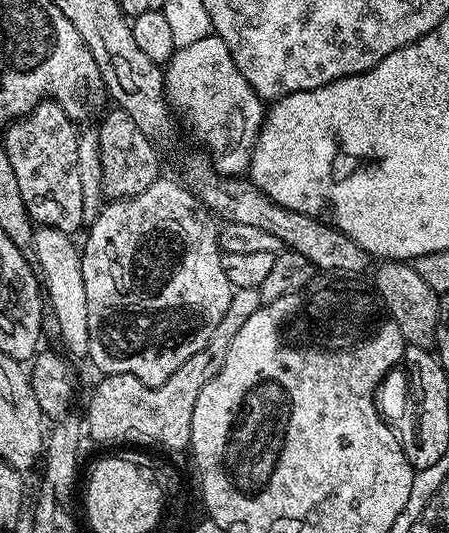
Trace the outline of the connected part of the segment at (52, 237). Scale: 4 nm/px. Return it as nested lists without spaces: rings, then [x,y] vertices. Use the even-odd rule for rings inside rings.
[[[57,228],[35,229],[32,237],[31,251],[36,252],[35,263],[40,263],[42,273],[42,288],[46,293],[46,304],[55,325],[60,328],[59,343],[64,343],[63,351],[69,357],[87,357],[88,354],[88,303],[86,302],[86,286],[80,273],[81,249],[75,244],[73,237]]]

